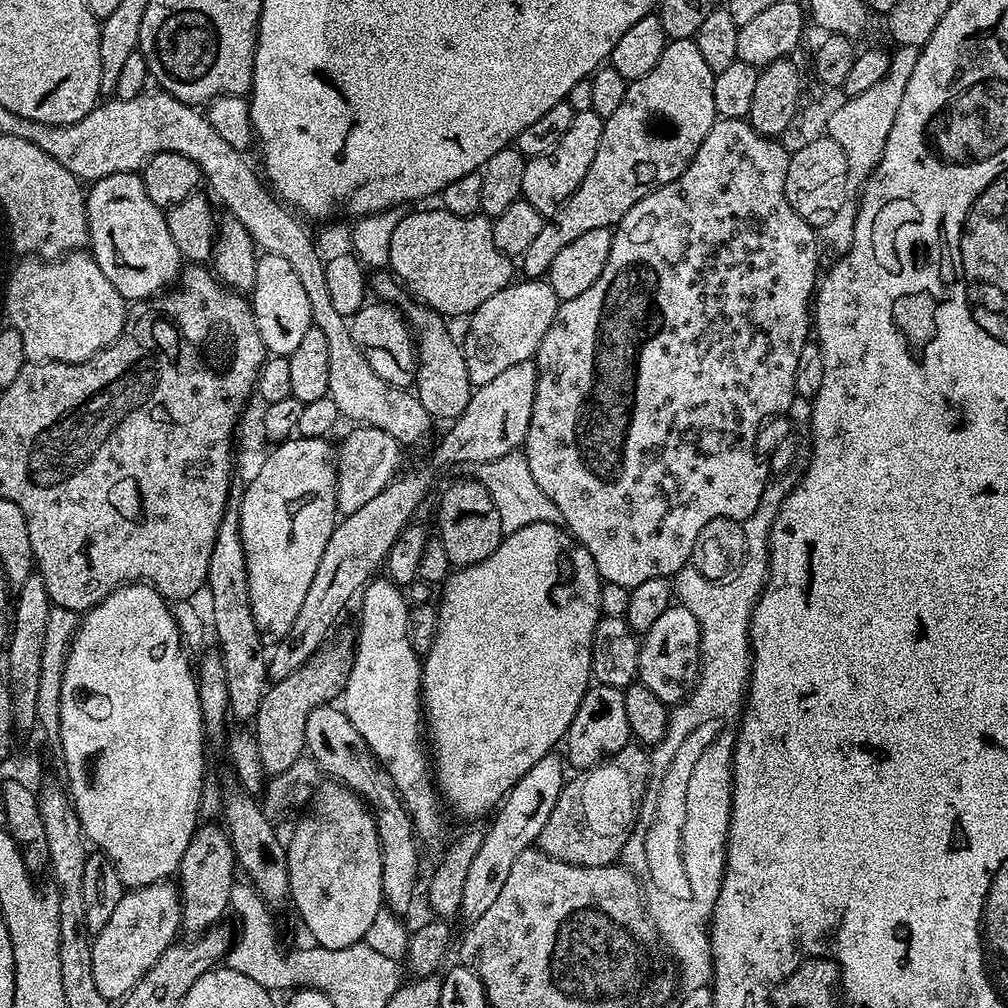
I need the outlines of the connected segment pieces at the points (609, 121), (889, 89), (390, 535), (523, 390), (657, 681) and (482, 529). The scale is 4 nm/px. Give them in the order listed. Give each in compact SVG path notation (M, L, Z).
M695 39L668 40L662 50L662 58L658 58L658 66L650 70L642 78L631 81L626 90L626 98L622 98L618 110L610 114L604 121L602 142L598 142L598 154L594 154L594 163L586 178L582 178L582 186L570 194L570 198L554 215L545 219L538 238L530 245L522 257L523 275L528 278L540 278L547 273L550 262L554 262L554 254L562 250L562 246L570 246L574 238L586 234L590 230L612 228L619 224L627 214L630 206L638 202L655 188L674 182L684 173L686 166L696 156L700 144L710 134L710 126L718 119L714 106L714 78L716 73L706 66L702 54L698 50Z
M900 46L895 50L897 52L891 53L892 64L888 73L881 78L884 84L880 83L880 88L870 86L870 90L862 90L862 94L847 97L845 105L830 117L827 136L838 142L845 151L849 181L867 180L878 166L890 126L894 126L898 106L902 103L902 94L906 94L906 82L910 82L910 74L914 74L917 49Z
M426 469L406 472L393 478L376 497L362 506L362 510L354 510L354 514L343 517L337 523L330 534L330 542L326 542L326 551L322 553L322 562L318 562L314 582L310 582L310 591L302 602L302 610L298 610L298 618L294 626L290 626L290 634L275 645L267 657L269 681L290 678L294 670L319 652L329 639L328 631L343 614L344 607L352 599L352 603L357 599L364 585L379 573L376 572L379 568L381 571L390 554L390 546L394 546L398 534L402 534L405 526L415 517L412 515L419 510L420 503L432 488L432 476Z
M531 359L510 366L493 381L475 387L466 410L447 427L448 432L435 448L433 462L438 466L466 462L479 466L521 449L533 416L537 378L536 363Z
M673 603L666 610L662 610L661 616L654 621L654 626L650 626L650 630L643 633L642 639L639 641L639 648L640 653L637 656L639 683L645 684L650 690L654 690L654 694L658 694L658 698L663 704L675 706L681 703L692 691L700 670L700 627L698 626L698 618L694 618L694 614L690 614L690 610L686 610L683 604Z
M472 480L454 483L443 494L438 510L438 538L443 543L450 562L456 568L485 561L498 548L504 537L493 499L483 484L478 480Z

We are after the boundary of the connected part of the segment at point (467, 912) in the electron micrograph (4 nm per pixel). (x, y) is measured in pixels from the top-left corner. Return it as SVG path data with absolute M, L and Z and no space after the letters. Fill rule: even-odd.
M555 751L548 752L538 762L534 762L501 801L493 815L494 820L485 829L482 846L478 848L470 869L467 870L465 885L462 886L462 902L458 914L465 919L465 923L477 921L486 914L487 908L498 898L499 891L506 883L514 860L525 849L537 843L542 827L546 826L550 812L566 783L566 764L563 757L557 754Z

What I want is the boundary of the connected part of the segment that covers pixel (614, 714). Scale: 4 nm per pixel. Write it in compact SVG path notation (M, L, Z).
M593 683L586 690L582 702L578 706L578 714L574 714L574 722L570 722L566 745L566 760L573 769L593 768L607 756L614 755L630 743L632 731L630 722L626 722L626 702L623 691L614 686Z

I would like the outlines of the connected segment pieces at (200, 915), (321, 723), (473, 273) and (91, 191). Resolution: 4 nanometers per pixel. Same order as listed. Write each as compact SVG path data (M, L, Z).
M219 823L204 824L197 827L190 838L190 846L186 846L186 854L182 854L182 862L178 869L178 889L181 902L181 925L188 934L207 932L209 928L225 919L224 911L229 911L231 888L238 880L238 865L228 839L227 831Z
M335 703L323 704L310 710L310 718L306 718L304 746L307 755L312 756L325 777L351 789L370 809L380 839L382 890L387 907L397 916L408 918L416 908L416 879L420 876L420 852L416 849L418 837L412 827L412 819L404 809L400 794L392 785L391 778L370 750L370 746L366 746L366 738L362 738L362 734L354 730L350 718L346 718L343 707Z
M435 206L429 212L412 212L401 215L398 226L394 226L394 235L390 237L390 258L387 267L393 276L409 293L412 292L417 301L426 308L433 308L445 318L451 316L471 317L472 313L491 298L498 290L513 283L513 261L494 246L494 230L492 220L483 214L459 216L450 214L442 206Z
M127 172L91 181L84 197L90 255L125 301L149 299L177 283L182 257L166 226L165 209L150 202L143 175Z

